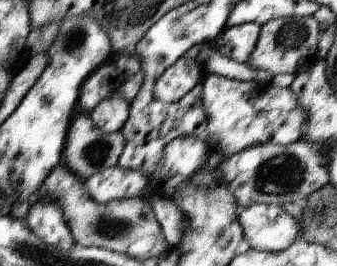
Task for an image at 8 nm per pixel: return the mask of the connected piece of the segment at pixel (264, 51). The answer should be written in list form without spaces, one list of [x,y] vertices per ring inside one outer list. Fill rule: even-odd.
[[[289,16],[271,19],[260,26],[260,34],[247,59],[247,65],[253,69],[297,75],[307,71],[320,58],[318,53],[319,23],[314,16]]]

